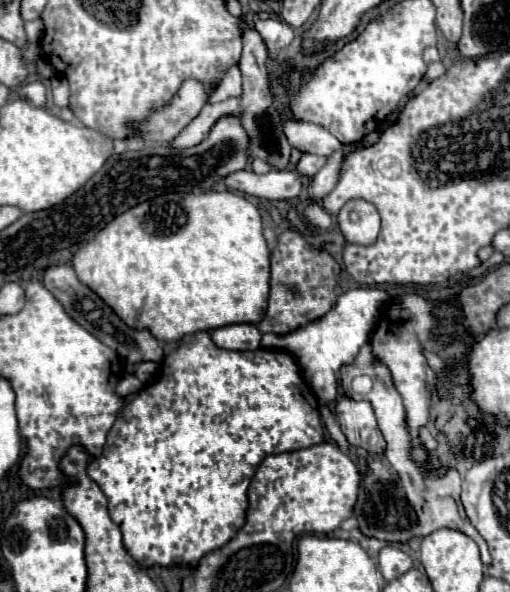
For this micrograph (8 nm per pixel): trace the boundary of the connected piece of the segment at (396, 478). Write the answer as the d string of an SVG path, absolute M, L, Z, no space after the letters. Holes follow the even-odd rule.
M367 343L361 347L359 355L351 365L341 367L341 385L347 397L351 399L365 399L373 405L375 417L379 421L379 429L385 435L385 451L371 453L369 459L365 459L365 469L361 471L361 485L359 485L359 497L353 507L353 515L359 523L359 531L367 537L375 537L387 543L409 543L415 537L427 537L429 533L447 527L457 529L473 539L480 550L481 560L484 565L491 563L487 543L479 531L471 525L471 521L461 513L459 503L451 499L451 495L443 495L443 499L435 499L431 503L431 487L439 479L435 475L423 475L419 471L419 465L411 459L411 435L407 435L407 423L403 423L403 399L399 399L399 393L395 391L395 385L391 383L391 373L383 363L379 363L379 357L371 351L371 345ZM355 375L369 375L373 379L373 389L367 395L359 395L351 389L351 381Z

